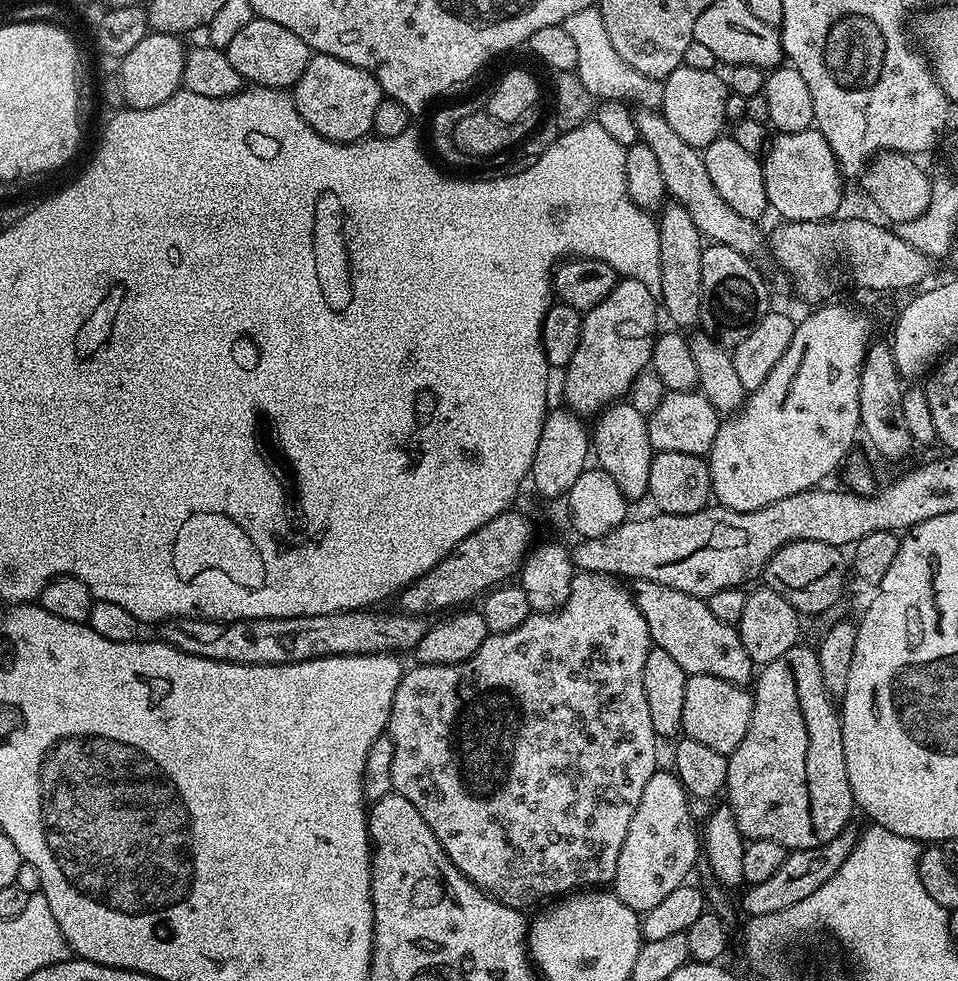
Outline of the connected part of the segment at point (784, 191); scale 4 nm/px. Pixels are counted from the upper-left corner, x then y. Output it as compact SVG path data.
M815 127L797 132L781 132L771 137L766 151L762 156L764 166L764 181L766 182L766 198L768 207L773 213L777 212L781 221L814 222L835 217L840 208L840 199L844 196L844 188L840 185L842 173L834 158L834 150L830 150L830 142L822 138Z

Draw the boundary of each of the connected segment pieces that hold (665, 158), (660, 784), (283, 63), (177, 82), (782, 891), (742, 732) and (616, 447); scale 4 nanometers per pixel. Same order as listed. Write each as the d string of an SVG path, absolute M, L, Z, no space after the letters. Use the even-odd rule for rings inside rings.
M640 110L635 113L636 125L640 140L654 150L658 157L658 166L662 169L662 178L666 182L668 196L675 203L680 204L690 214L694 226L698 226L700 235L705 241L730 246L730 250L738 250L738 254L749 258L765 255L766 232L760 229L761 225L750 218L742 218L729 206L722 194L714 190L714 182L706 170L706 162L701 149L692 148L682 137L666 122L663 112L659 110Z
M657 770L642 790L642 799L638 810L634 810L634 818L630 818L630 830L626 830L626 842L622 842L618 870L611 883L616 897L637 914L654 910L654 906L667 898L670 890L685 883L697 867L696 855L697 858L701 855L702 840L688 803L688 791L672 770Z
M253 18L242 26L242 30L231 33L227 37L226 51L230 58L230 66L242 74L249 85L262 88L291 89L302 78L302 70L306 70L310 59L310 49L298 34L286 30L286 26L278 26L278 22Z
M149 31L146 38L142 38L142 42L138 42L138 46L134 46L134 50L130 50L130 54L126 54L119 61L120 69L118 75L122 82L122 90L124 91L124 103L129 108L137 108L138 110L150 110L151 108L160 108L162 102L166 102L175 92L181 91L184 83L184 54L186 44L183 44L180 36L171 36L165 32Z
M852 826L844 828L836 838L822 846L789 851L784 857L782 866L778 866L778 870L771 878L766 878L766 882L747 885L743 889L745 892L741 894L740 900L738 899L739 907L743 911L745 908L749 917L774 914L775 911L784 910L814 894L814 890L818 890L818 886L822 886L822 882L834 878L838 866L842 866L842 862L846 862L850 850L856 845L858 832L854 828Z
M689 676L686 682L686 698L682 701L683 735L694 738L694 742L703 742L706 746L721 752L723 756L731 756L734 750L738 750L738 742L746 738L746 730L752 717L752 698L753 693L747 687L731 684L722 678Z
M626 402L609 404L595 417L596 429L590 432L590 444L594 449L595 463L618 485L624 499L629 502L645 499L650 486L650 462L654 449L650 442L648 417L638 414L634 406Z

